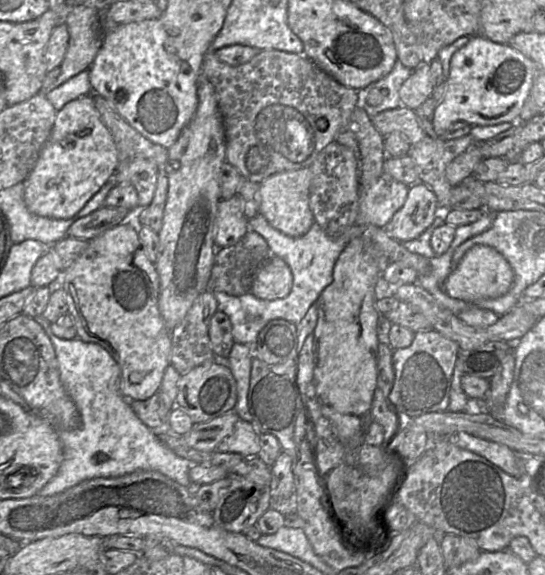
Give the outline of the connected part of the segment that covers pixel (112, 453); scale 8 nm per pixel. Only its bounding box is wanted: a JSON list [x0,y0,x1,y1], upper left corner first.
[34,315,201,496]

